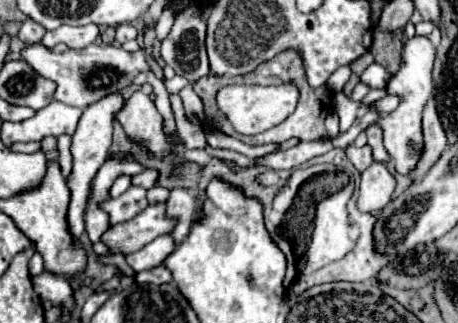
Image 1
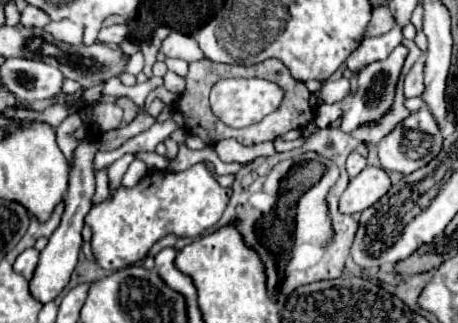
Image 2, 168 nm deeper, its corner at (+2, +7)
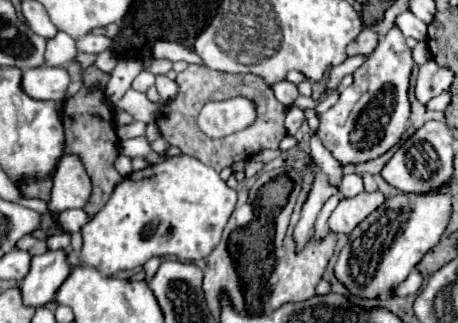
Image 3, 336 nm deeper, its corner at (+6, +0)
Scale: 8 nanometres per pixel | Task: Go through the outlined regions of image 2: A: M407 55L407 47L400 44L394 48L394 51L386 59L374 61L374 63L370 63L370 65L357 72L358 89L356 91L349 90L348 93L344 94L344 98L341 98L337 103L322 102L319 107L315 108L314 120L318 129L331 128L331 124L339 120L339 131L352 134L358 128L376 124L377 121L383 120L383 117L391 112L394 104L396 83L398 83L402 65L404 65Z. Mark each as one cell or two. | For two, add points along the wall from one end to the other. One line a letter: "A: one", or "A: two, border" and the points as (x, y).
A: one

